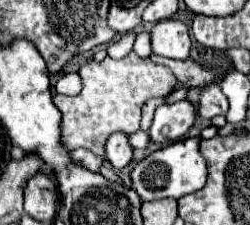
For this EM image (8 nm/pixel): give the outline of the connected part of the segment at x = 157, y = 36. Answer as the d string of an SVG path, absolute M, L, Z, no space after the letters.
M165 19L151 29L151 47L155 55L185 61L191 51L191 37L185 23L177 19Z

